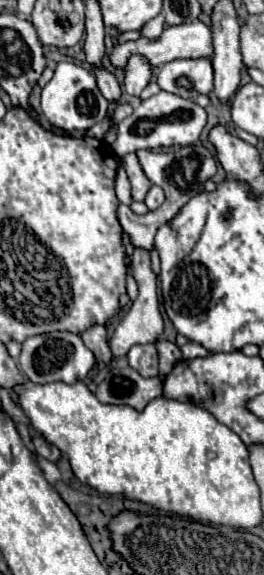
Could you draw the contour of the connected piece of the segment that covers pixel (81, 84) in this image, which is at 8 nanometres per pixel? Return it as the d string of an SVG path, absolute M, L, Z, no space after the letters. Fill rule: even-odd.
M70 61L58 63L54 69L54 77L42 89L42 115L54 127L60 127L70 133L70 131L90 129L92 125L100 123L106 117L106 113L108 113L108 101L100 93L94 75L86 71L84 67L70 63Z

